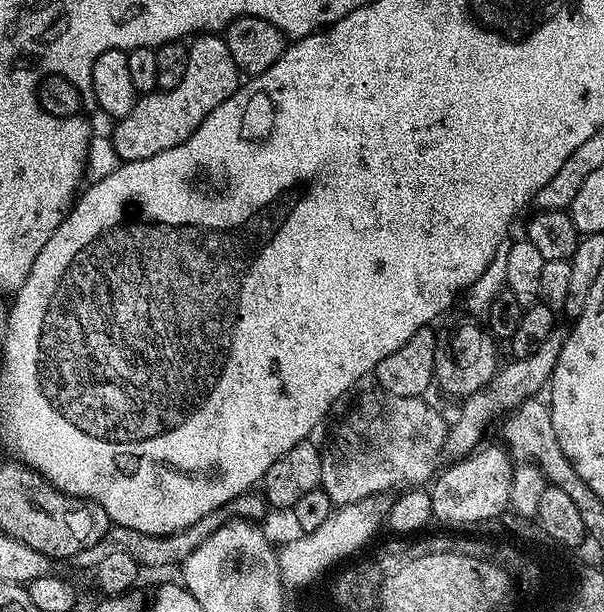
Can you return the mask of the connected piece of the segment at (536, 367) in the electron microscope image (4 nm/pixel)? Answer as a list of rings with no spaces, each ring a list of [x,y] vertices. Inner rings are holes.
[[[557,326],[553,332],[546,337],[546,342],[534,354],[530,354],[521,360],[513,359],[512,364],[505,363],[497,371],[496,376],[486,387],[472,393],[463,401],[460,413],[456,421],[448,424],[448,443],[446,445],[453,457],[463,458],[479,449],[491,420],[499,421],[505,414],[515,410],[521,401],[535,397],[544,388],[544,383],[551,381],[554,377],[554,366],[558,362],[558,354],[562,354],[564,337],[566,335],[563,327]]]

